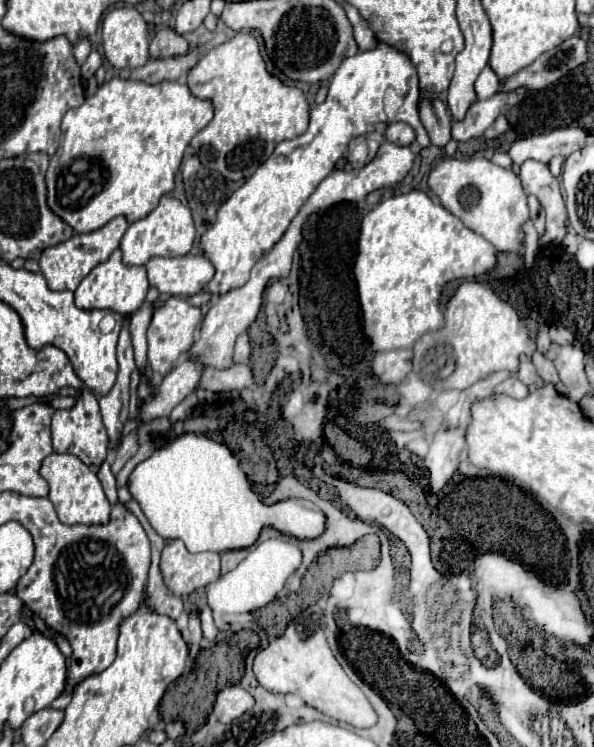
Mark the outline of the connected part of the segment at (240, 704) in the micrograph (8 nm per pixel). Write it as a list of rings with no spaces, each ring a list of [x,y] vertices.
[[[227,686],[217,694],[215,706],[207,720],[215,720],[230,729],[233,720],[251,710],[253,704],[255,700],[247,690],[243,690],[241,686]]]

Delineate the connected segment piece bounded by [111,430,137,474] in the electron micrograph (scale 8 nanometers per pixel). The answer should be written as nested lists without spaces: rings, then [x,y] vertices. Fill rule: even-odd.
[[[133,430],[133,432],[129,432],[129,434],[123,438],[123,442],[121,442],[119,450],[117,450],[117,460],[115,460],[115,464],[111,466],[113,474],[117,474],[117,472],[123,468],[123,464],[125,464],[135,452],[137,452],[137,434],[135,434],[135,430]]]

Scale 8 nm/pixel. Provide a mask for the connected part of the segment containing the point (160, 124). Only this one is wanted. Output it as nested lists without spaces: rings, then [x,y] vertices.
[[[111,78],[79,108],[69,110],[61,122],[61,144],[55,156],[51,156],[45,176],[49,208],[71,224],[75,232],[93,232],[119,214],[127,216],[129,222],[145,218],[157,206],[159,198],[175,188],[175,174],[179,172],[185,148],[211,118],[211,100],[193,96],[189,86],[177,80],[147,84],[143,80]]]

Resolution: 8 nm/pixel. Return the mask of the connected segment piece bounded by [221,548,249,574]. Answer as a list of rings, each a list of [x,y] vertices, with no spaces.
[[[241,548],[241,550],[229,550],[229,552],[225,552],[223,556],[221,556],[221,570],[223,570],[223,574],[225,572],[229,572],[231,568],[235,568],[245,556],[249,554],[249,548]]]

